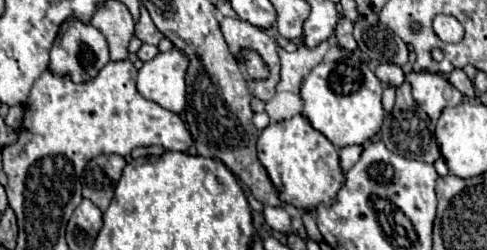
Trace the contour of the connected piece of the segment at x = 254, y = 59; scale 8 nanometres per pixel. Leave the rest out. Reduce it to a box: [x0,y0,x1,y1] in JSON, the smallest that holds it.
[242,50,268,80]

